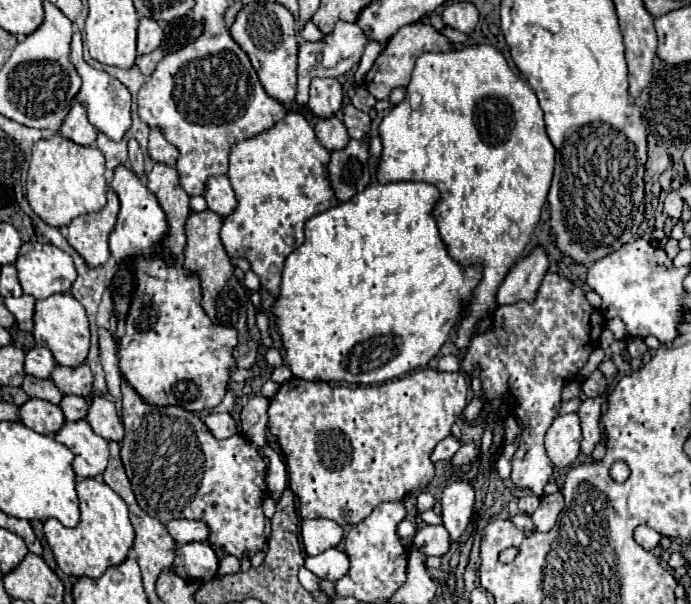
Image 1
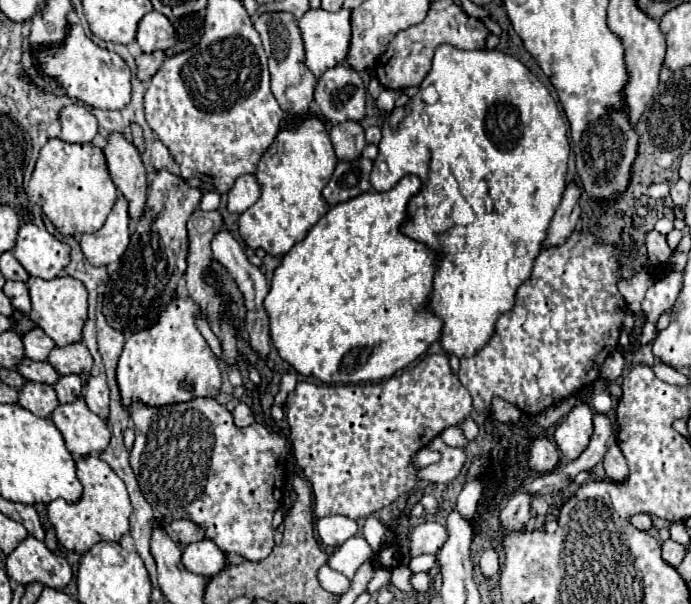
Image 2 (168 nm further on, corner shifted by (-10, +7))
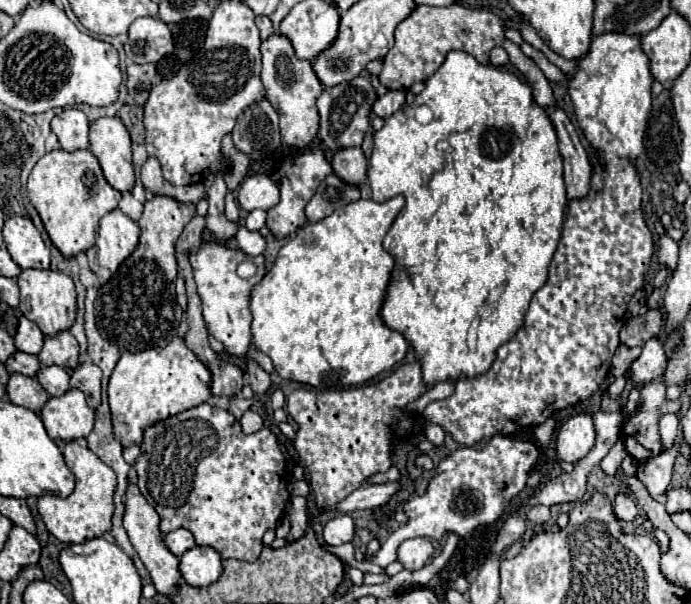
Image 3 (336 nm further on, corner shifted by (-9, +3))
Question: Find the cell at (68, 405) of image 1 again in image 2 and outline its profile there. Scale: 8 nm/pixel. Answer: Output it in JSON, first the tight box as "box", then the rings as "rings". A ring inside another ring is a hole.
{"box":[54,373,82,403],"rings":[[[74,373],[62,375],[62,377],[56,381],[54,391],[56,391],[60,403],[70,403],[70,401],[74,401],[76,397],[82,395],[82,379],[80,379],[78,375],[74,375]]]}

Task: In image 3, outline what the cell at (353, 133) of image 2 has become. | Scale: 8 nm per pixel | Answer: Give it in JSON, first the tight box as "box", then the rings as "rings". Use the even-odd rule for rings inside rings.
{"box":[331,147,367,185],"rings":[[[347,147],[347,149],[337,149],[331,159],[333,171],[337,177],[341,177],[347,183],[353,185],[363,185],[367,177],[367,159],[361,151],[361,147]]]}

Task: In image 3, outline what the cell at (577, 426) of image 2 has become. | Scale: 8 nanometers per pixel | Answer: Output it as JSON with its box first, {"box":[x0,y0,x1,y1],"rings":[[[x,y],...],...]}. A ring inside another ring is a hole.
{"box":[557,413,593,463],"rings":[[[587,413],[581,415],[573,415],[571,419],[567,419],[559,433],[557,433],[557,455],[567,461],[567,463],[575,463],[581,457],[585,457],[591,447],[593,447],[593,419]]]}

